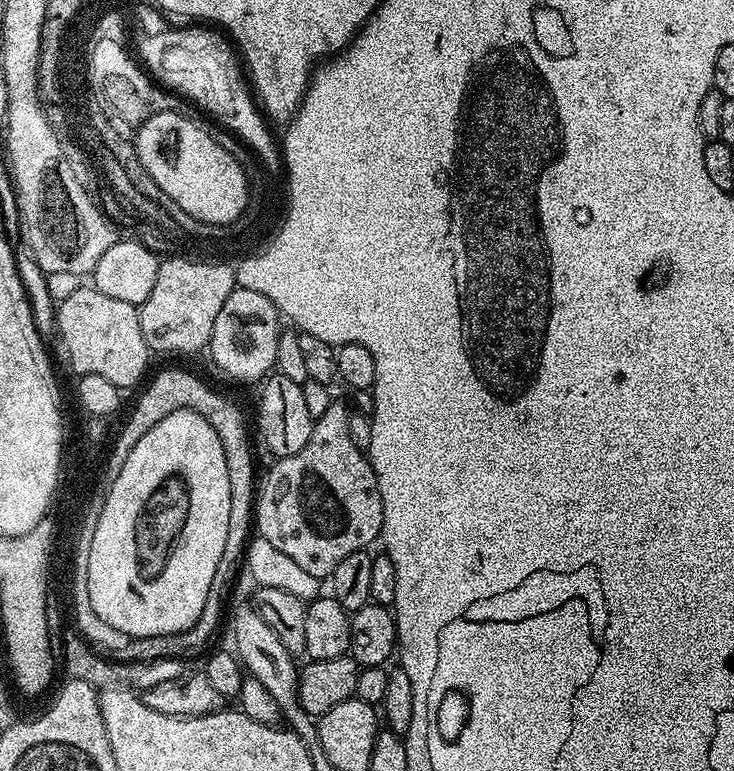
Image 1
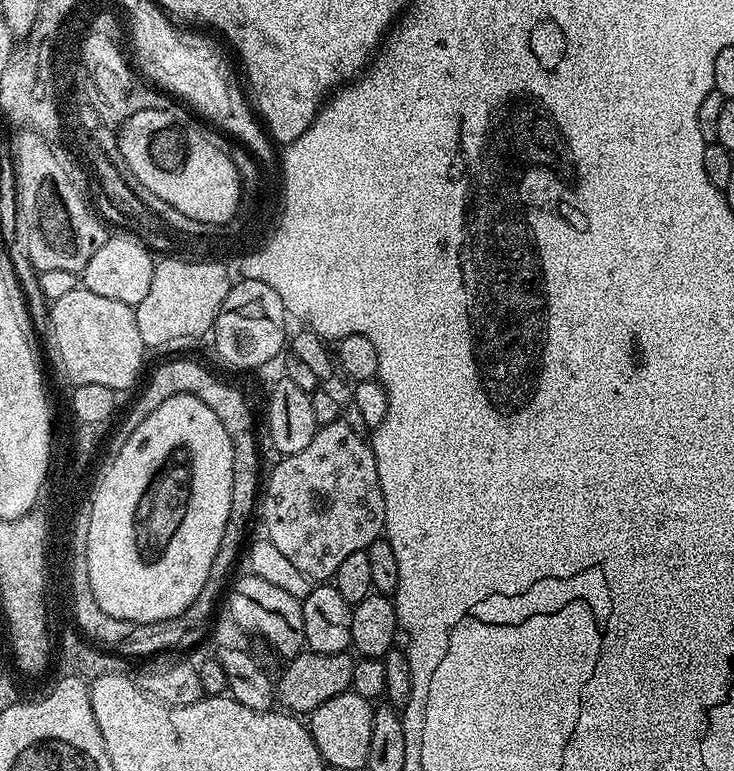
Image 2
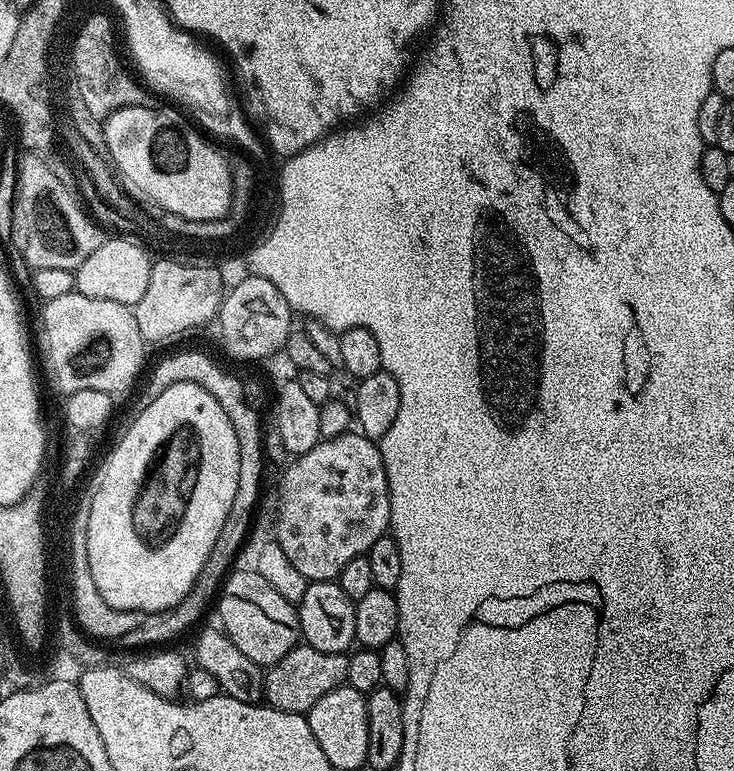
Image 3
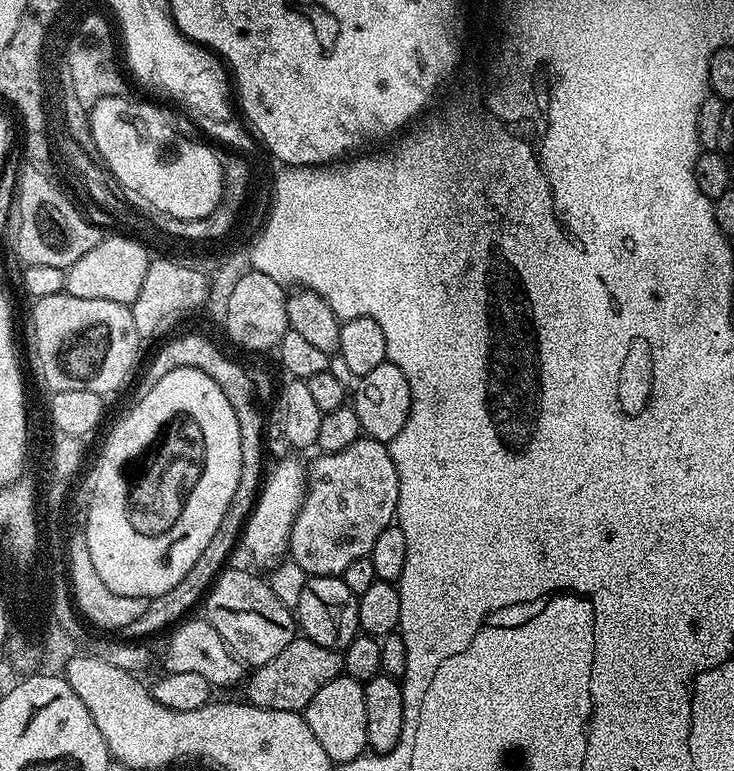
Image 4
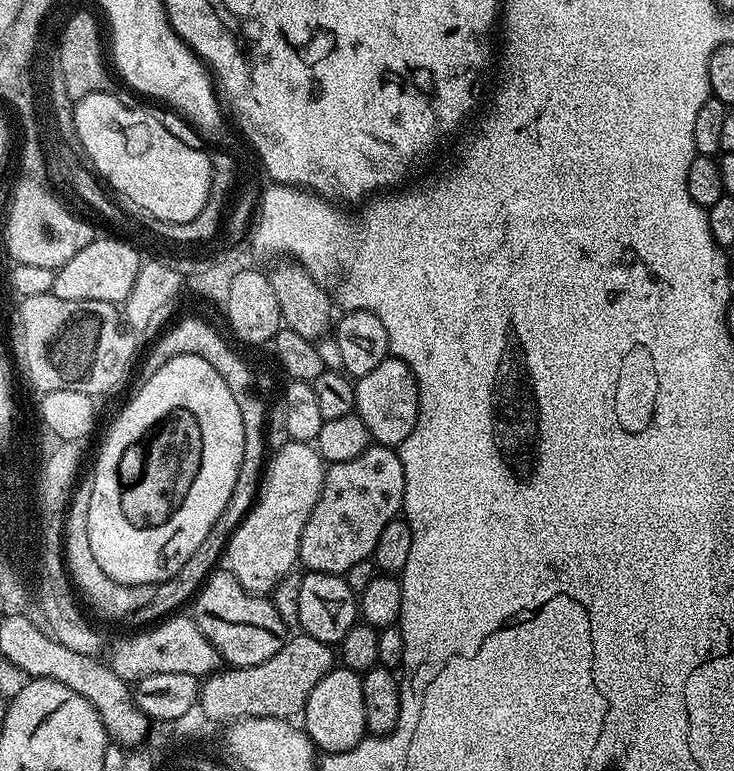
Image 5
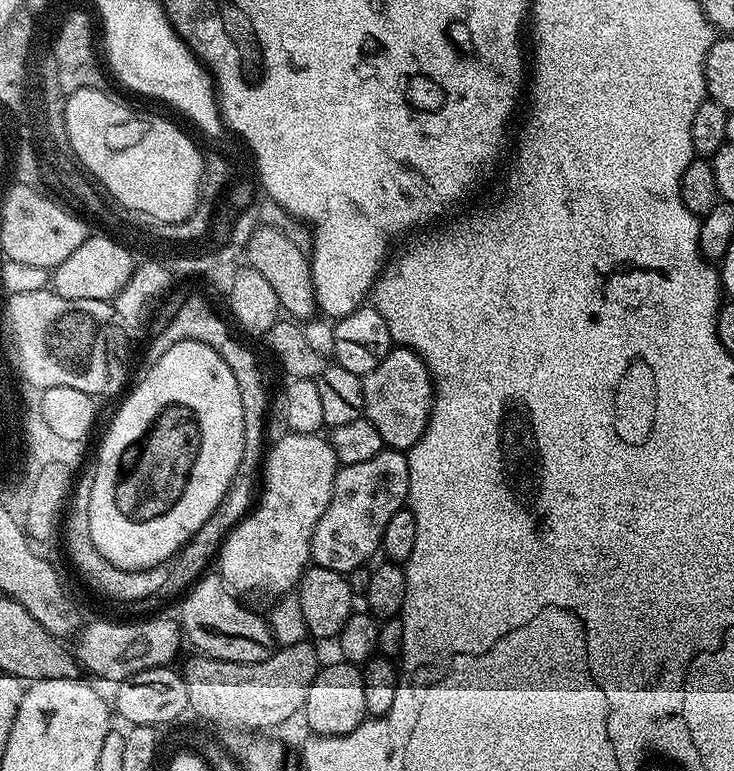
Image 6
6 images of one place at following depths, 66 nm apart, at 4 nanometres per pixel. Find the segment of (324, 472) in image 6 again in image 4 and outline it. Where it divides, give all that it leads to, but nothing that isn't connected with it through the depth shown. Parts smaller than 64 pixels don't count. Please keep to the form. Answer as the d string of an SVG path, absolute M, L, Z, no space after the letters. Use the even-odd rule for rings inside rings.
M294 458L281 460L275 467L277 468L269 476L267 473L258 493L256 506L252 509L242 533L242 548L248 551L248 556L257 564L257 569L267 569L285 559L290 530L294 526L294 518L302 506L304 493L308 487L305 465L300 465Z

